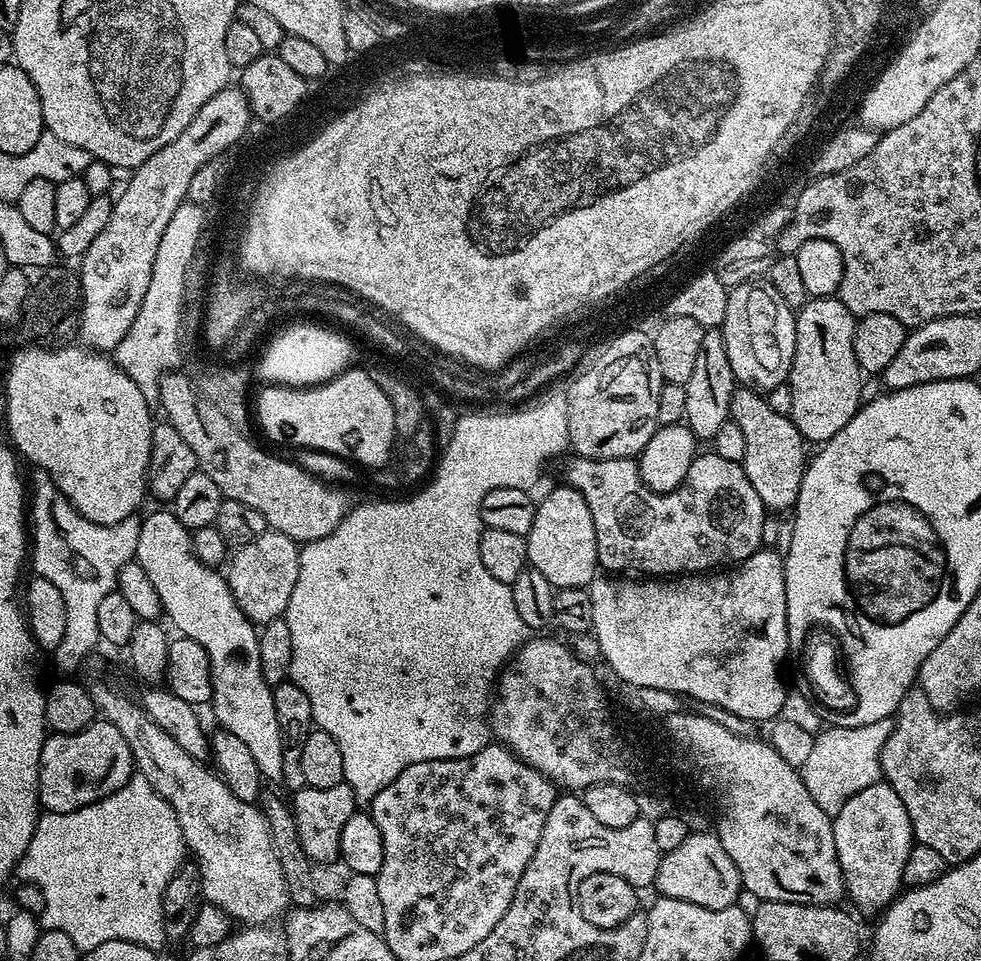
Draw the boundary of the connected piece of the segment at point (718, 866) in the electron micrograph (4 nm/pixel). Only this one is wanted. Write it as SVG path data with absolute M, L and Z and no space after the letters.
M693 831L686 842L663 853L654 888L659 895L678 898L682 902L694 902L694 906L706 906L710 910L733 907L742 891L738 866L730 862L730 854L726 854L722 842L711 831Z

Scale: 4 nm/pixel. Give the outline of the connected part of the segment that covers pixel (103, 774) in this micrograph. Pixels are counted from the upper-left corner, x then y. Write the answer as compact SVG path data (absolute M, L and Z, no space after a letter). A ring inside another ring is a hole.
M97 718L90 726L78 730L69 736L52 734L45 739L40 755L40 802L50 812L73 812L82 806L90 806L110 794L114 794L123 784L128 783L134 775L134 761L122 730L109 720Z

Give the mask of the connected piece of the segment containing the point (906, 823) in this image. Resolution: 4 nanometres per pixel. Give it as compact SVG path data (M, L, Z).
M877 782L866 786L866 790L858 790L842 810L832 816L832 837L836 861L840 863L840 872L844 875L844 891L847 899L853 900L864 912L876 912L888 907L902 891L906 858L910 858L910 850L914 843L910 814L906 814L906 806L902 806L902 798L894 794L894 790L886 782Z

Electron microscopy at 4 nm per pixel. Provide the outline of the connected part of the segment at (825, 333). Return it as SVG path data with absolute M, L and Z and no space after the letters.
M817 296L809 298L796 312L796 345L792 369L788 372L786 381L790 390L790 406L792 407L792 421L805 441L823 445L825 440L834 438L850 418L862 406L860 400L860 376L862 369L854 354L854 330L857 317L836 296Z

